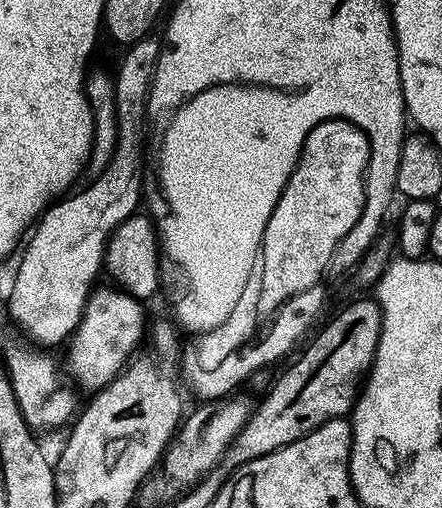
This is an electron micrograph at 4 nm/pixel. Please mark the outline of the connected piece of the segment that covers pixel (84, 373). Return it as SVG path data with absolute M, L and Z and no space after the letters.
M99 284L92 289L81 320L65 346L67 370L72 378L70 381L80 391L105 389L144 345L149 330L147 314L143 311L144 303L115 284L108 285Z

